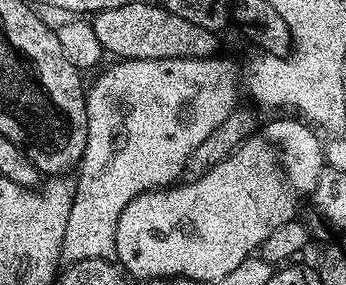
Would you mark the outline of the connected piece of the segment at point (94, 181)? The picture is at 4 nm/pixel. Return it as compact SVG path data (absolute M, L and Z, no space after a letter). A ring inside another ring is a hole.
M216 54L211 57L177 57L168 60L120 59L115 62L112 68L105 69L92 84L90 81L86 93L87 141L85 142L83 158L77 165L79 176L74 177L73 210L69 210L69 222L65 226L65 238L63 239L62 259L67 262L107 260L107 248L111 248L113 255L117 254L117 220L121 218L125 206L129 206L129 202L133 202L133 198L137 198L142 192L150 192L152 188L174 185L184 175L189 154L193 154L193 150L197 150L197 146L201 146L201 142L205 142L205 138L209 138L209 134L213 134L213 130L217 130L217 126L221 126L221 122L225 122L225 118L229 118L229 114L236 111L238 104L235 103L239 100L239 68L233 61L226 60L223 54ZM95 212L99 212L99 216L107 216L107 220L99 220L99 224L103 224L103 228L91 228L91 224L95 224Z

